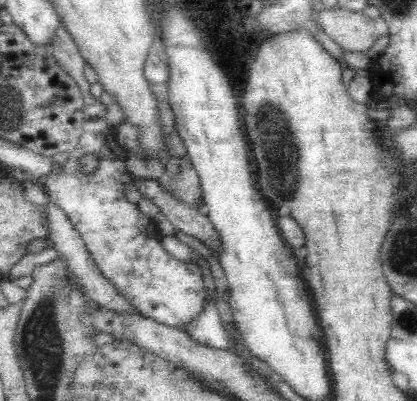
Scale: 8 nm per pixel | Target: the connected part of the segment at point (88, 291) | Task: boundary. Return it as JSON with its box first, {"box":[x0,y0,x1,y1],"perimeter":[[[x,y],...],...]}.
{"box":[44,198,134,312],"perimeter":[[[50,198],[45,202],[44,208],[47,212],[49,222],[46,240],[52,248],[56,248],[59,252],[58,255],[61,256],[61,260],[67,264],[68,270],[77,277],[79,283],[82,285],[84,294],[101,307],[108,308],[113,312],[132,312],[134,308],[132,308],[131,304],[118,295],[118,292],[114,289],[114,285],[102,274],[102,271],[100,271],[98,265],[92,259],[92,255],[88,252],[88,247],[86,247],[82,235],[80,235],[80,232],[76,230],[74,224],[70,221],[68,213],[56,201],[52,201]]]}

